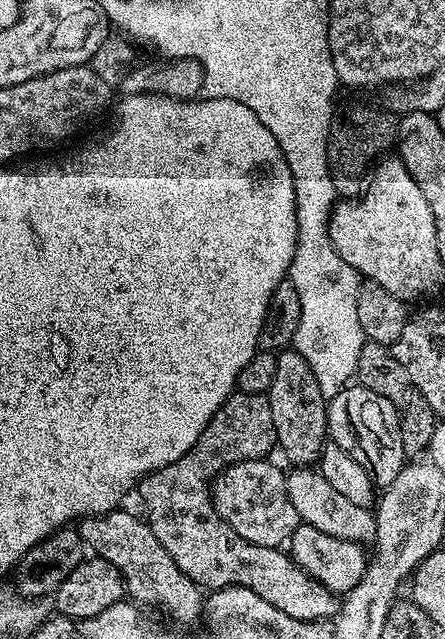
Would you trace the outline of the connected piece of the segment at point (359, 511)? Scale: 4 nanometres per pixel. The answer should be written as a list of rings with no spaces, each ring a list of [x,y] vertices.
[[[296,466],[287,473],[284,488],[288,491],[290,502],[294,502],[294,510],[298,510],[303,523],[314,526],[314,530],[322,530],[322,534],[330,534],[334,538],[354,540],[361,546],[368,546],[376,539],[376,517],[362,506],[354,506],[350,498],[338,494],[330,482],[319,470],[312,466]]]

